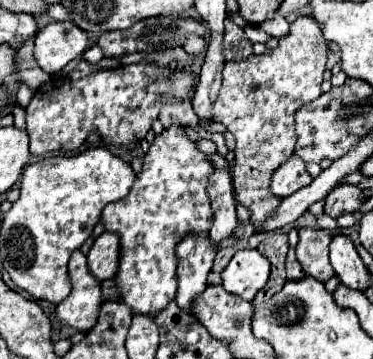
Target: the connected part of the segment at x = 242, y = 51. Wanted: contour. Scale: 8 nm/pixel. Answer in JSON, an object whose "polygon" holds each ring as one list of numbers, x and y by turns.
{"polygon":[[225,21,223,51,227,61,241,61,253,53,253,43,247,39,245,31,235,21]]}

